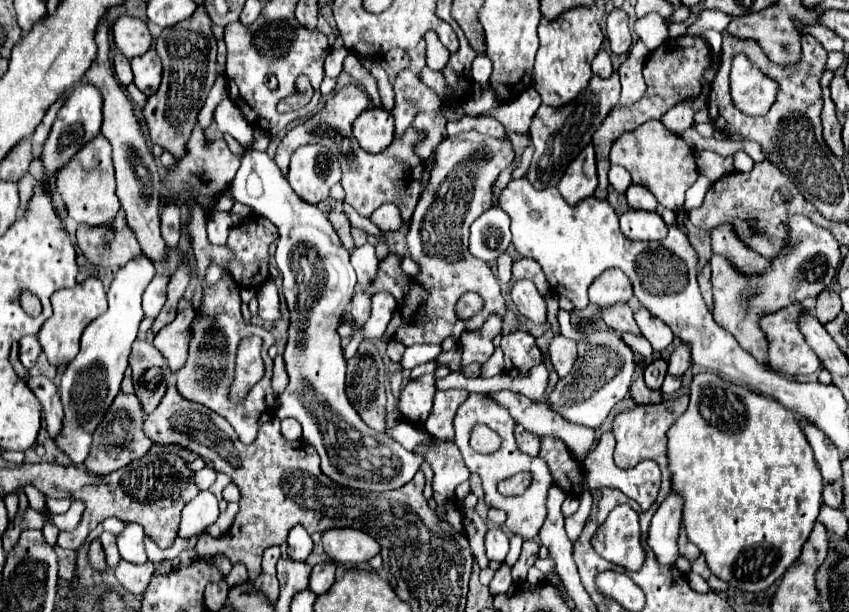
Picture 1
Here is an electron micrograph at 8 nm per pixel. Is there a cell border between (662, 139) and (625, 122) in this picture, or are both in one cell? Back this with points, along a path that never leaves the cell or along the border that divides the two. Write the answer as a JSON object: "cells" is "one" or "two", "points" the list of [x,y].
{"cells":"two","points":[[611,165],[609,155],[614,142],[619,137],[635,131],[635,129],[638,129],[642,124],[650,120],[660,121]]}

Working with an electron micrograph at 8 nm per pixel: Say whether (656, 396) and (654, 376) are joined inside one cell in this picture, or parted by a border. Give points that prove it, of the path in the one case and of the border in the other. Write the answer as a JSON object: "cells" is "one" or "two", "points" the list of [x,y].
{"cells":"two","points":[[643,372],[643,377],[646,386],[648,386],[648,388],[651,388],[652,390],[661,390]]}

